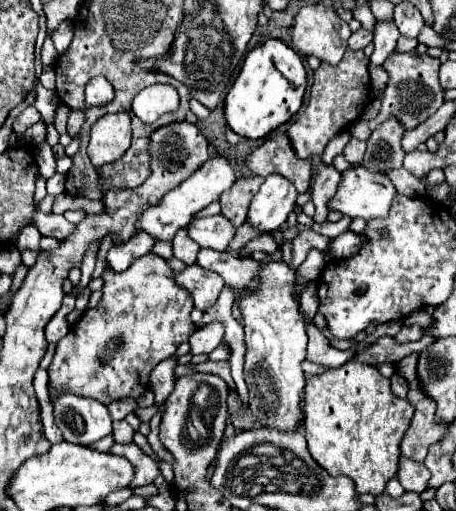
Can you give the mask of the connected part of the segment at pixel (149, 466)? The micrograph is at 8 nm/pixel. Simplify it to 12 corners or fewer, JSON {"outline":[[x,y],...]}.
{"outline":[[134,442],[114,444],[108,452],[134,466],[130,488],[152,484],[158,464]]}

